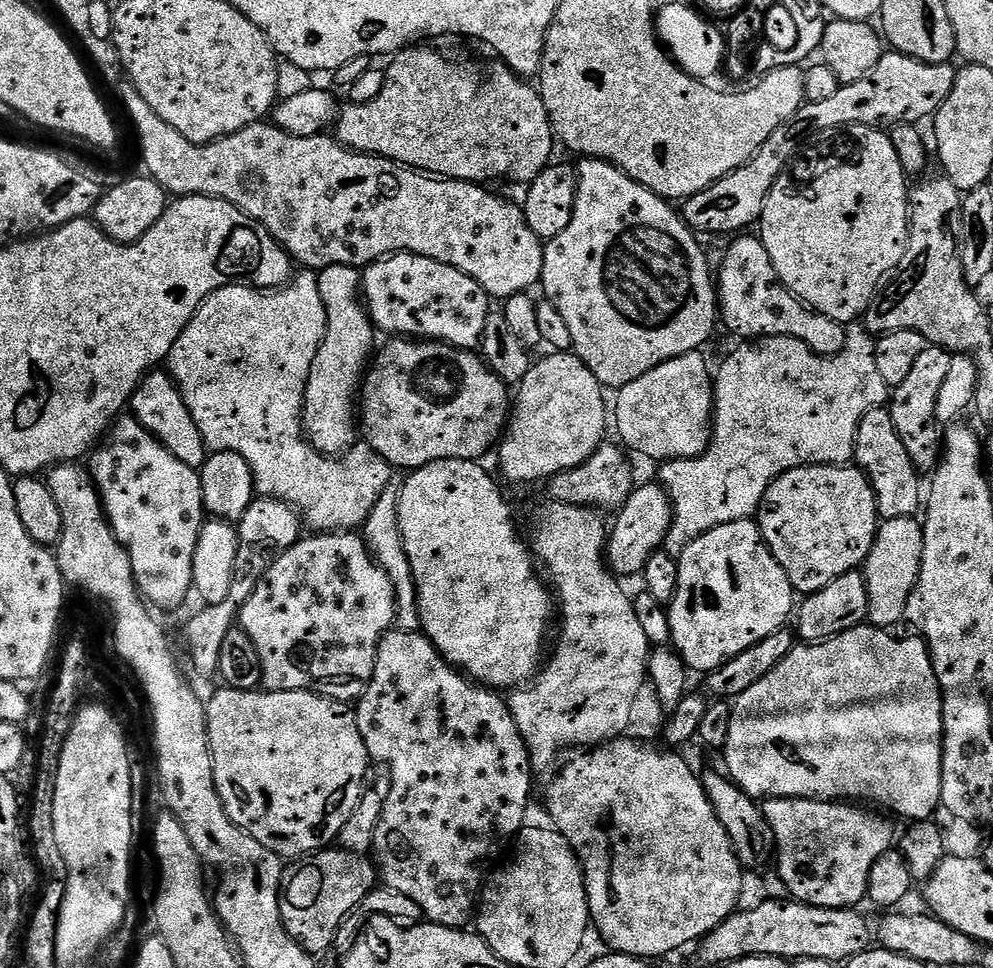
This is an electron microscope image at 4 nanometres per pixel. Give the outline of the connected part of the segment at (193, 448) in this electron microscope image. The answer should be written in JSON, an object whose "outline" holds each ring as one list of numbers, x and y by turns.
{"outline":[[153,370,144,377,130,401,131,415,143,428,150,430,178,462,186,462,186,466,200,469,207,462,210,450,204,445,198,426,194,426,194,418,190,418,190,410,186,410,186,402,182,398,171,375,164,370]]}

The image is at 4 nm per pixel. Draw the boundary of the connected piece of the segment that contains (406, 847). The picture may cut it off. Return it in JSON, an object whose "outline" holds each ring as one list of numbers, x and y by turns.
{"outline":[[393,630,380,643,376,670,370,683,365,687,363,696,355,705,354,711,358,730,366,742,369,761,376,763,377,760,378,763,385,764,389,772,387,775,390,777,388,801,382,818,378,822,378,830,374,830,371,851,379,875,387,887,406,894,406,898,413,900,431,923,441,924,447,928,463,929,467,925,464,923,471,916,473,919,474,909,477,907,478,897,482,892,480,883,484,880,484,871,491,866,492,859,507,846,508,839,510,839,510,844,520,829,525,827,524,815,528,812,528,799,532,796,534,777,531,758,528,754,528,747,523,742,522,734,519,733,518,726,515,725,514,718,511,716,511,710,508,709,508,701,499,691,477,686,463,671,449,664,427,636,420,632]]}

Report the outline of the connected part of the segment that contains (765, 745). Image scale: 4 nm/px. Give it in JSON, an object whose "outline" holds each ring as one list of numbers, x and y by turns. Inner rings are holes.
{"outline":[[865,622,858,625,856,628,851,628,845,632,839,632,837,636,830,636,827,640,819,642,808,642,804,648,796,648,789,656,784,656,775,665,769,667,768,672,758,682,754,682,754,686,750,686,750,690,746,690,742,695,735,697,732,717,730,718,730,738,726,738,726,746,722,750,724,756,724,764,727,775,730,777,733,784,737,784,740,789,747,795,753,798,771,798,774,800,814,800,817,802,841,802,840,800,852,800,848,802,860,802,856,800,869,800,872,804,881,804,884,808,889,808,892,812,897,812,900,816,905,816,908,822,924,822,929,819,928,816,935,808,941,807,940,802,940,787,942,786,942,758,944,757,944,702,940,690,940,684,936,680,936,671,932,665,932,657,928,651,928,645,923,639,915,638,916,640,899,640,898,637,892,636,891,631,883,628,874,628,871,624]]}

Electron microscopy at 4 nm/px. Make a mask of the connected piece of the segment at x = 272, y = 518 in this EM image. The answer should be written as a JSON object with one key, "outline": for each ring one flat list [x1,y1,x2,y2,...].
{"outline":[[257,498,252,501,250,510,238,522,240,533,238,565,252,564,252,572,256,577,241,575,232,584,226,602,201,607,201,612,189,622,188,646,192,650,192,664,198,671,219,673,222,642,226,642,228,635,234,630,240,609,252,595,252,589,258,583,257,578,263,577,264,572,270,570,270,566,274,566,278,557,286,554,286,550,290,550,301,540,300,528,302,529,302,517,292,505,281,500,269,500,267,498]]}

